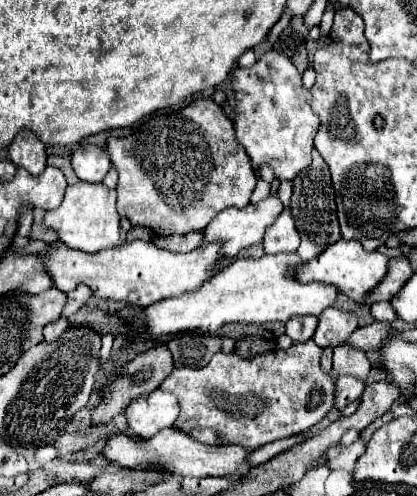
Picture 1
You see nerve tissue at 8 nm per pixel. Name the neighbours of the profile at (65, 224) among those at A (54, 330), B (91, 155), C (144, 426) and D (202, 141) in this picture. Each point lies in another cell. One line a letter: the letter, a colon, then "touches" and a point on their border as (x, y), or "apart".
A: apart
B: touches (90, 183)
C: apart
D: touches (116, 203)

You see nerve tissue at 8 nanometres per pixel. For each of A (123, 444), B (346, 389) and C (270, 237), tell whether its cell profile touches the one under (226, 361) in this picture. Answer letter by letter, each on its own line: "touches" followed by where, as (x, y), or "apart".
A: touches (235, 445)
B: touches (334, 391)
C: apart

